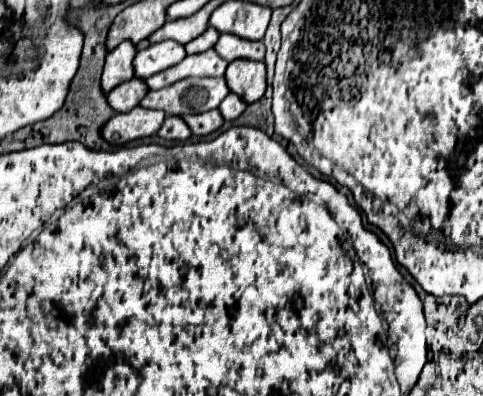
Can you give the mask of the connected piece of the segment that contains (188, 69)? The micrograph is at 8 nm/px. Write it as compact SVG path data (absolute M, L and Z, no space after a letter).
M210 48L206 52L186 56L176 66L162 70L160 74L154 74L152 78L148 78L146 84L150 90L158 90L158 88L170 86L182 78L190 78L190 76L224 76L226 66L228 66L228 62L224 62L224 58L220 58L216 54L216 50Z

